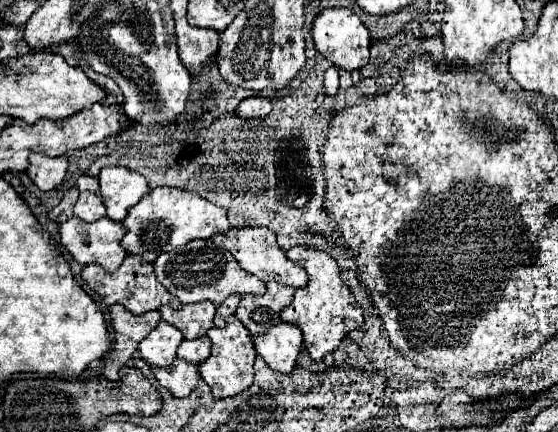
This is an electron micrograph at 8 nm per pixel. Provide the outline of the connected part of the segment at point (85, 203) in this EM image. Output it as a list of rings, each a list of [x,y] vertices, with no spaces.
[[[90,191],[80,193],[78,203],[74,205],[74,217],[90,223],[104,215],[106,215],[106,207],[102,205],[102,199],[96,193],[90,193]]]

